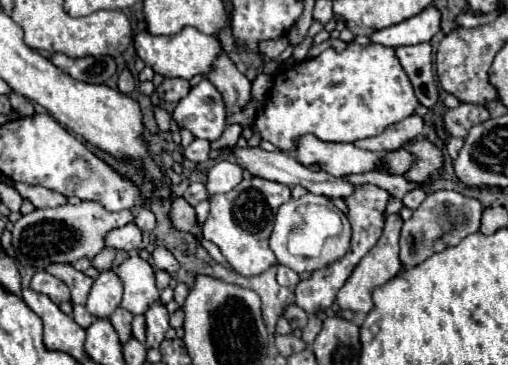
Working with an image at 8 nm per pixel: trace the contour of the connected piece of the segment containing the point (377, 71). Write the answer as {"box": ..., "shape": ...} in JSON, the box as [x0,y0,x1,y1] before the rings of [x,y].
{"box":[251,43,419,153],"shape":[[[349,43],[345,51],[325,49],[319,57],[295,63],[273,77],[271,93],[251,129],[285,153],[297,149],[299,137],[313,133],[321,141],[353,143],[381,135],[389,125],[413,115],[419,101],[393,49]]]}

